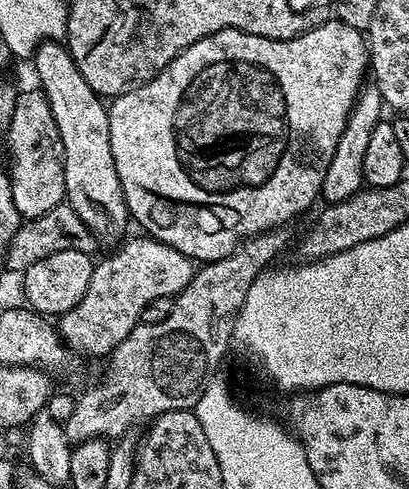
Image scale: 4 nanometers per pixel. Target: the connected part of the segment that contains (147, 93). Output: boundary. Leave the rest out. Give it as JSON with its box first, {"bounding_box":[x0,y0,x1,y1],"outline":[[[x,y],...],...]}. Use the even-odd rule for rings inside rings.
{"bounding_box":[109,20,368,263],"outline":[[[341,20],[333,21],[323,26],[322,23],[315,24],[294,38],[265,38],[243,30],[221,30],[212,36],[204,36],[204,40],[196,40],[196,44],[184,48],[184,52],[180,52],[180,56],[176,56],[176,60],[165,66],[155,78],[135,86],[109,103],[110,143],[116,176],[120,176],[131,219],[135,223],[138,221],[149,237],[184,252],[184,256],[193,258],[195,263],[215,262],[237,250],[247,238],[293,223],[297,214],[304,213],[314,201],[319,201],[324,172],[328,172],[332,152],[336,152],[344,124],[357,103],[358,92],[364,85],[362,77],[368,74],[368,42],[363,31],[361,34],[358,26],[350,26]]]}

